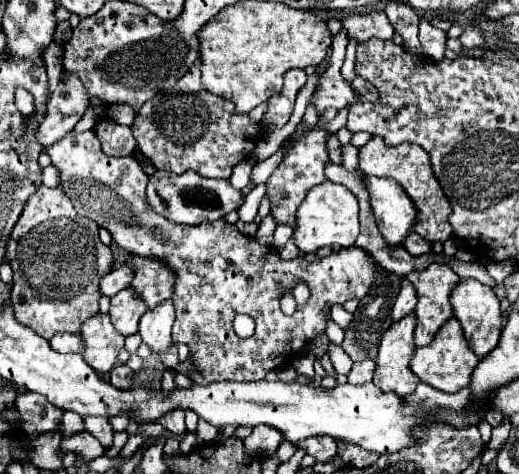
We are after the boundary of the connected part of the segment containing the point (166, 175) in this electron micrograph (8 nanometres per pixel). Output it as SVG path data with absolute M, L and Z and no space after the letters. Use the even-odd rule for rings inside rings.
M93 130L67 134L63 140L47 146L45 152L51 158L51 164L61 170L63 190L73 200L79 214L99 222L101 228L107 228L113 234L113 240L127 252L137 256L159 256L175 270L177 284L171 300L177 310L177 320L173 324L173 342L185 342L189 346L189 356L201 372L199 376L191 376L197 384L219 380L253 382L265 378L269 370L285 366L325 330L325 302L343 304L351 298L363 298L377 280L387 276L385 270L407 276L414 270L424 270L431 262L439 262L448 264L461 279L472 278L491 287L495 285L485 266L477 261L466 263L444 254L432 258L431 254L415 257L403 247L389 246L373 220L365 174L357 168L347 170L329 162L325 172L331 182L347 186L359 198L361 234L355 244L361 248L343 248L327 258L307 262L305 258L283 260L273 246L263 246L255 238L241 234L235 224L219 220L241 206L241 192L233 190L229 180L201 178L195 172L179 176L167 170L157 170L149 176L147 184L147 174L137 158L107 156ZM297 278L309 284L311 298L307 304L297 306L293 316L285 316L279 308L281 292L291 290ZM277 282L281 282L283 290L277 290ZM237 314L247 314L255 320L255 334L247 340L241 340L233 332L233 318Z

